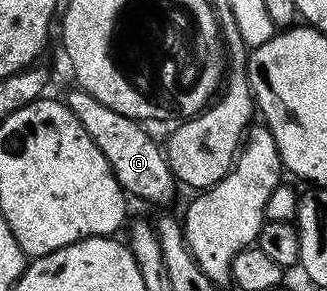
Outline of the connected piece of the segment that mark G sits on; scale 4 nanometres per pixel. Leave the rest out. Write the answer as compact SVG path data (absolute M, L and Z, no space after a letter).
M80 88L69 91L65 95L65 101L73 116L81 120L85 132L93 136L93 144L101 148L101 156L109 160L109 168L119 181L124 195L152 202L155 206L167 206L177 198L177 179L167 161L164 147L149 138L142 122L135 121L131 116L121 116L121 113L107 108L100 100Z

